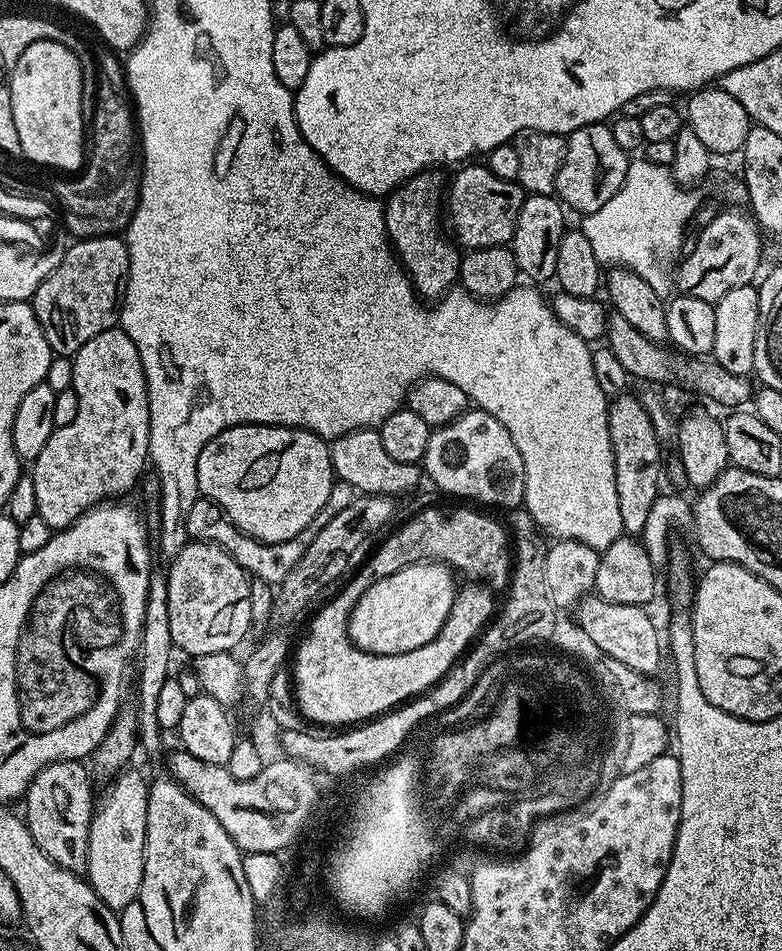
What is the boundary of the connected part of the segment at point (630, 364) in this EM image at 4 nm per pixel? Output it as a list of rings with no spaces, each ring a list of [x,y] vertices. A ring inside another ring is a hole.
[[[613,315],[608,321],[606,345],[614,352],[619,362],[622,362],[629,377],[636,379],[637,376],[640,380],[649,380],[652,383],[649,385],[660,386],[656,384],[668,384],[673,380],[674,383],[721,404],[722,407],[728,408],[727,410],[743,409],[747,405],[744,403],[753,399],[754,384],[748,376],[730,374],[726,366],[714,359],[681,354],[663,343],[651,340],[646,334],[638,334],[638,330],[634,330],[634,326],[630,326],[630,322],[626,322],[626,318],[620,315]]]

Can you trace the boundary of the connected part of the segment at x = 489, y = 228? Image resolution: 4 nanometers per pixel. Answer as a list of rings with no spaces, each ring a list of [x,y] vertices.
[[[465,163],[457,171],[461,172],[450,180],[446,190],[446,216],[455,239],[465,249],[498,248],[511,241],[526,193],[517,181],[498,178],[483,163],[476,163]]]

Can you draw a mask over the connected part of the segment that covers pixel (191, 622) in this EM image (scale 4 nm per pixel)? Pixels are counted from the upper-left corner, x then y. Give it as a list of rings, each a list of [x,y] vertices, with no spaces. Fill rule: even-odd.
[[[192,540],[171,561],[172,569],[167,569],[168,613],[170,614],[170,638],[177,649],[189,652],[192,658],[232,652],[235,644],[253,627],[252,585],[250,577],[226,549],[218,544],[208,544],[204,540]]]

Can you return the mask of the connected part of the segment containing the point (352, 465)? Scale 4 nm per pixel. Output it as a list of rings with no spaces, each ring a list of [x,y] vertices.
[[[359,428],[345,436],[335,437],[331,441],[332,471],[343,483],[354,486],[357,493],[369,496],[396,498],[403,492],[412,492],[422,480],[420,464],[398,462],[398,458],[390,458],[386,454],[386,446],[382,446],[379,431],[371,428]]]

